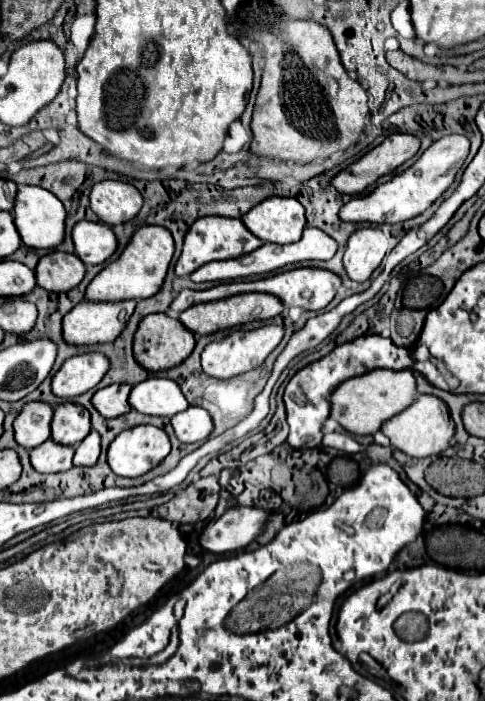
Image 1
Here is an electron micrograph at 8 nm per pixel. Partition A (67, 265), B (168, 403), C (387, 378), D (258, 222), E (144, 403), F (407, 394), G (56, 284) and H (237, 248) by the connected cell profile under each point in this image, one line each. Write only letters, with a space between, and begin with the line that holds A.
A G
B E
C F
D
H

